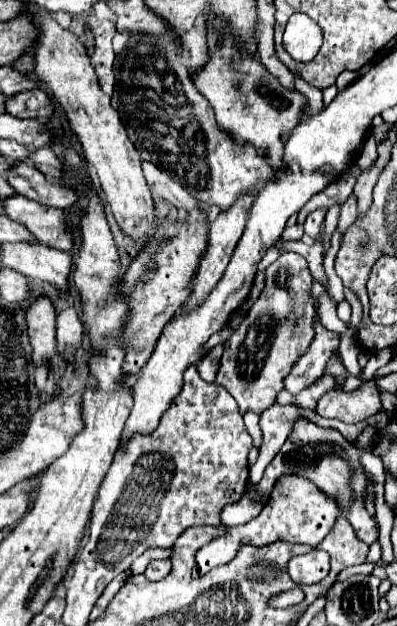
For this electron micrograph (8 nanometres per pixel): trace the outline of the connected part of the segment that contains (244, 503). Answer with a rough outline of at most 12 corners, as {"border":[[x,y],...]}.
{"border":[[242,497],[224,507],[224,525],[242,525],[256,517],[264,499]]}

